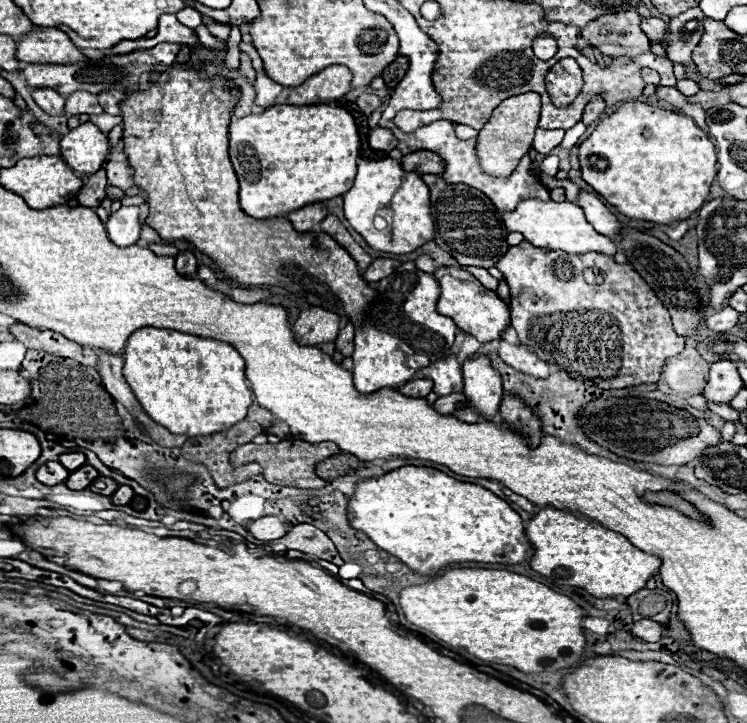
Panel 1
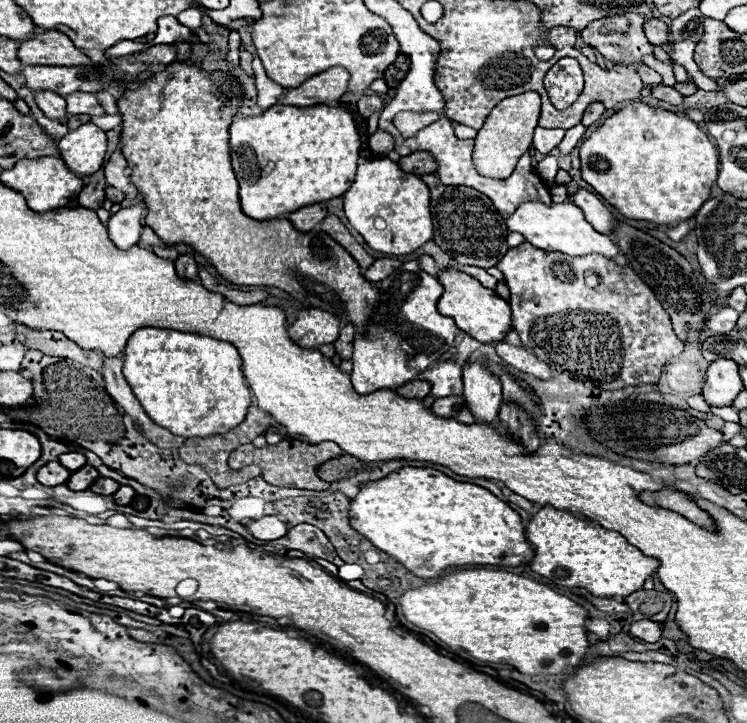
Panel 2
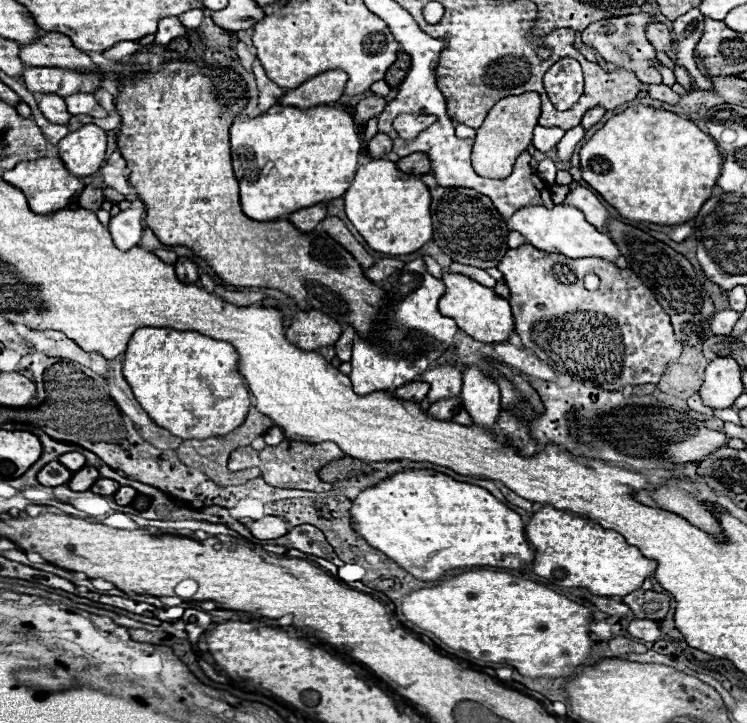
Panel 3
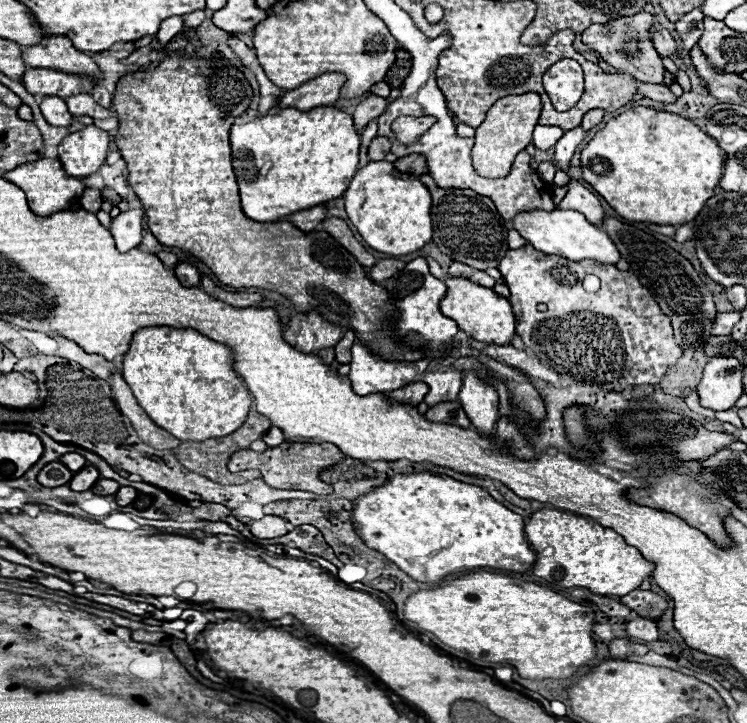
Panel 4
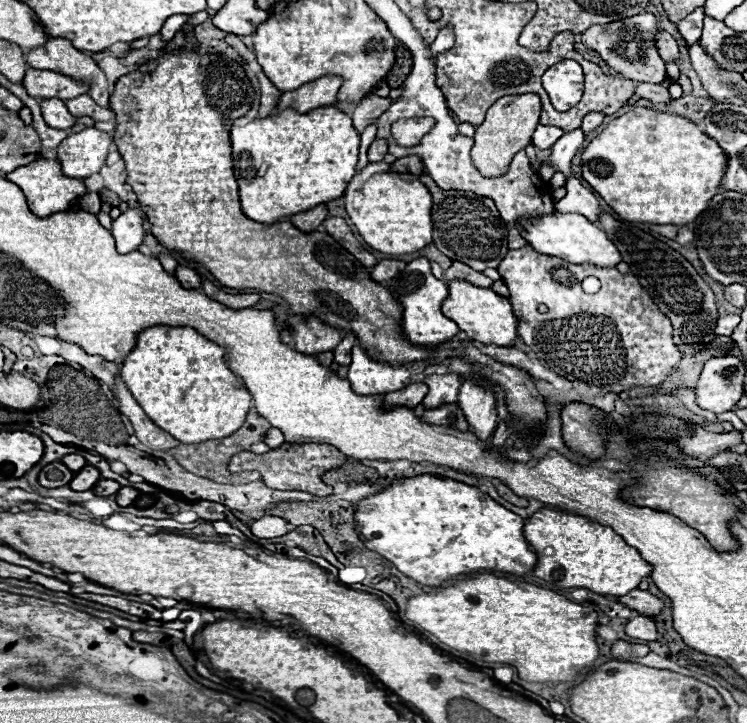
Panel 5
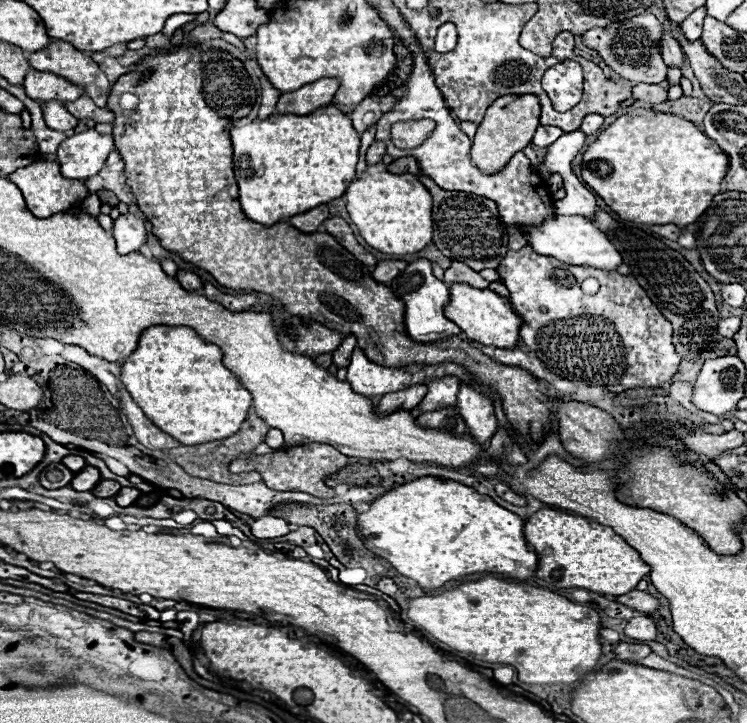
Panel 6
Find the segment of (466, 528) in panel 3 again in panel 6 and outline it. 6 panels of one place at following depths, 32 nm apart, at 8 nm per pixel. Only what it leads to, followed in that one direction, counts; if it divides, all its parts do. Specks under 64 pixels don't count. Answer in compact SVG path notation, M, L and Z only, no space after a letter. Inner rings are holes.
M422 476L410 482L404 482L386 494L368 502L368 512L358 514L358 534L362 534L368 550L388 560L400 574L416 580L426 590L436 590L448 580L460 576L478 574L478 572L498 572L516 580L526 580L536 572L538 556L528 548L528 542L522 534L524 520L496 504L490 496L478 494L474 488L444 480L436 476Z

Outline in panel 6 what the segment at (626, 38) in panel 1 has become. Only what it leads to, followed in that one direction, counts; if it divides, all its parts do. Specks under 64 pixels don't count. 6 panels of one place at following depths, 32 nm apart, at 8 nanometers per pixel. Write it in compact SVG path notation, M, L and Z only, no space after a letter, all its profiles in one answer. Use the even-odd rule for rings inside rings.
M640 14L636 18L626 18L624 22L614 22L610 26L596 26L582 36L582 42L596 50L604 62L618 72L622 78L630 82L664 82L666 80L666 64L662 62L658 40L662 34L662 26L654 14Z

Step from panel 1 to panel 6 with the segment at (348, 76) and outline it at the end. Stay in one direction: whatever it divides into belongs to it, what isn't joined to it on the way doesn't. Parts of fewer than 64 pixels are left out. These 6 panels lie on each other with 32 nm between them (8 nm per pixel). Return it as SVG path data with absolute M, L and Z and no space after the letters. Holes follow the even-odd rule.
M320 78L316 82L310 82L294 92L284 92L276 104L276 110L282 112L294 112L294 114L308 114L316 108L328 106L338 90L340 82L338 78Z

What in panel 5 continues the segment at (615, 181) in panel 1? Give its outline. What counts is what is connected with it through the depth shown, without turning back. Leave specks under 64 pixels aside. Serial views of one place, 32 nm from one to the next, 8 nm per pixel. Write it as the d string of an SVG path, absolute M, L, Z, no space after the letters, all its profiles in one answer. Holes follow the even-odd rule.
M638 106L612 120L588 144L582 178L624 220L684 226L694 222L716 194L724 166L724 150L694 122Z

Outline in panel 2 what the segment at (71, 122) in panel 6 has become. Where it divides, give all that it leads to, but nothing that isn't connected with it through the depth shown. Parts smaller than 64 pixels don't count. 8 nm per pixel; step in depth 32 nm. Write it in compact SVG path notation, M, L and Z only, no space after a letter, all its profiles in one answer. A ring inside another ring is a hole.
M38 90L34 92L36 104L48 118L64 118L66 116L66 100L60 98L60 94L52 94L52 90Z

